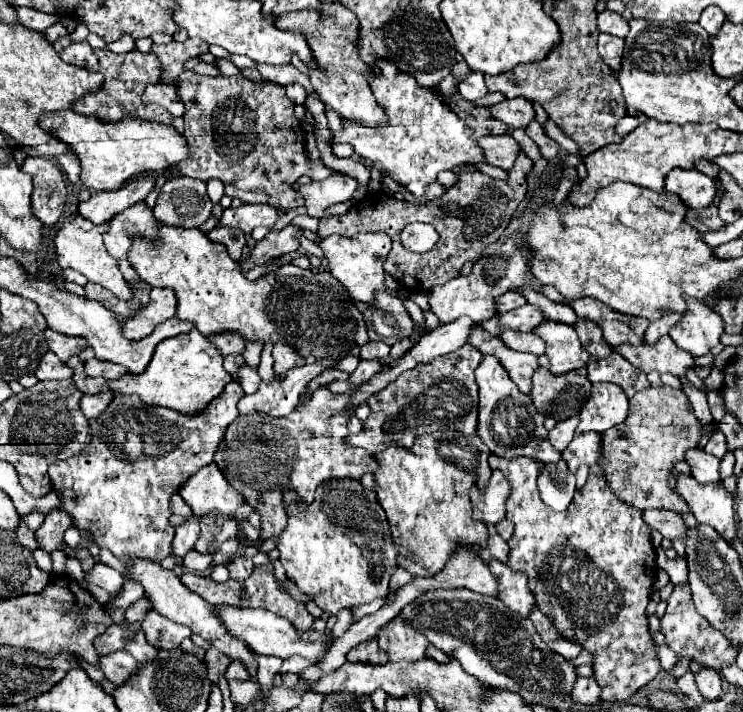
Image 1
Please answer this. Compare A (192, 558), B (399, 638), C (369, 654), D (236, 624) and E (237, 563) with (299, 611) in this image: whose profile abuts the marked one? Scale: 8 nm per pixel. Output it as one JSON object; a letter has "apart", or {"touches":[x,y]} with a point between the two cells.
{"A":{"touches":[195,572]},"B":"apart","C":"apart","D":{"touches":[270,611]},"E":{"touches":[243,579]}}

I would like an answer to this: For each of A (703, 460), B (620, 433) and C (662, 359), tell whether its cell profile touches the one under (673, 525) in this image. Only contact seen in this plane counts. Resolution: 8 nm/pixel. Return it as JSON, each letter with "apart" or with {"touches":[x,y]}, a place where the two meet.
{"A":"apart","B":{"touches":[664,509]},"C":"apart"}

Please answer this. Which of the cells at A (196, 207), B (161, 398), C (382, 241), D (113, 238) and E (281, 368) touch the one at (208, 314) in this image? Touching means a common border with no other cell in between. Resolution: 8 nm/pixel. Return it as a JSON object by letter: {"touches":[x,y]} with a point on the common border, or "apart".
{"A":{"touches":[178,227]},"B":{"touches":[201,333]},"C":{"touches":[340,283]},"D":{"touches":[144,239]},"E":{"touches":[292,347]}}

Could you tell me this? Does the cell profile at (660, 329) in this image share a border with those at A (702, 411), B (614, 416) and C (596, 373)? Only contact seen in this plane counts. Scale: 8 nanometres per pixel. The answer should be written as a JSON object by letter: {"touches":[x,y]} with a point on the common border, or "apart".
{"A":"apart","B":"apart","C":"apart"}

